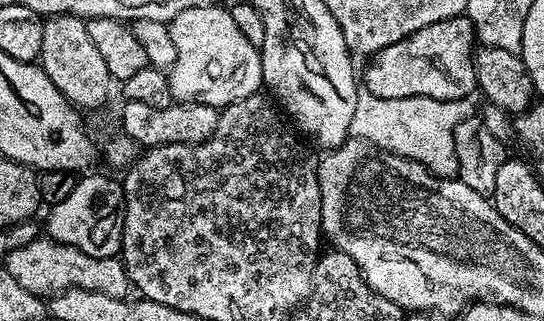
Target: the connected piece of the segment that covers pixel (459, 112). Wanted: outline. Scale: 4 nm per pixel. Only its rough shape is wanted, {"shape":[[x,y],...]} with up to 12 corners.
{"shape":[[361,90],[350,133],[455,177],[473,101]]}

